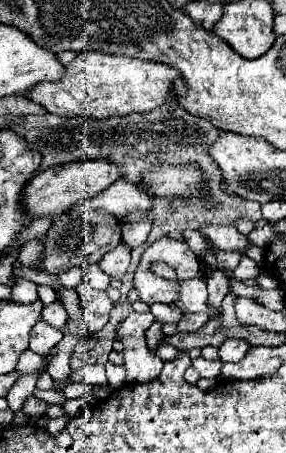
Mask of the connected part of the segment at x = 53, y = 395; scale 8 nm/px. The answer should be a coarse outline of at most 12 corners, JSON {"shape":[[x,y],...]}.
{"shape":[[55,389],[35,390],[37,398],[49,404],[63,405],[67,401],[62,392]]}

